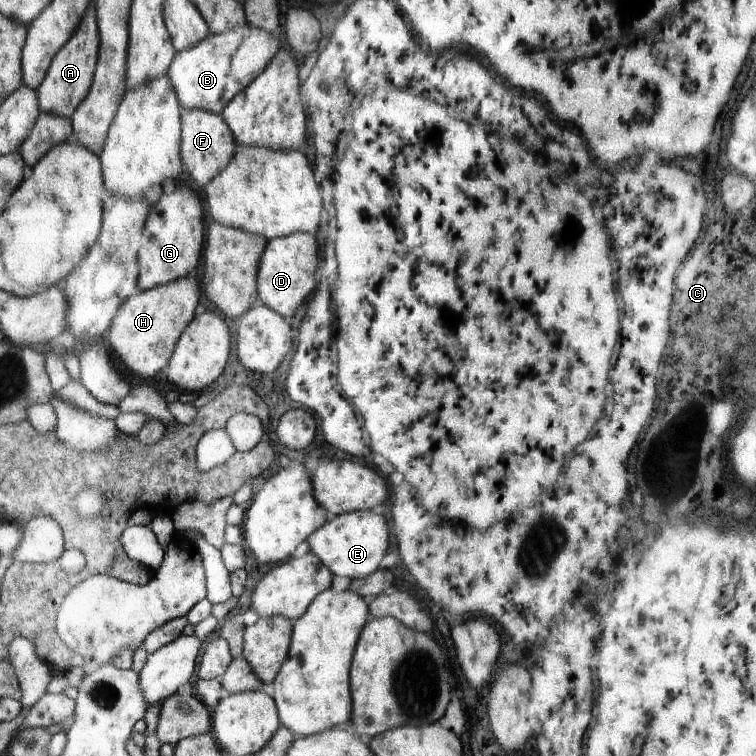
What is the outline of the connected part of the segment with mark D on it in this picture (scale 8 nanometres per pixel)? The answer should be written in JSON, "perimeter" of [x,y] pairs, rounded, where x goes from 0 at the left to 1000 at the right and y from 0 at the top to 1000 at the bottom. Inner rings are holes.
{"perimeter":[[[389,308],[357,316],[349,327],[340,354],[340,394],[357,410],[366,413],[384,426],[392,410],[418,381],[421,357],[421,325],[410,308]]]}

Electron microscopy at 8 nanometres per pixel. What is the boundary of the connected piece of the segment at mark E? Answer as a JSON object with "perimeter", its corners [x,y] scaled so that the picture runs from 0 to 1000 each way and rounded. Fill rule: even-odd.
{"perimeter":[[[500,675],[468,676],[448,680],[435,685],[417,705],[406,712],[409,728],[413,729],[434,750],[439,761],[458,762],[458,765],[483,766],[496,754],[504,751],[503,745],[513,728],[513,700],[511,687],[500,683]]]}

